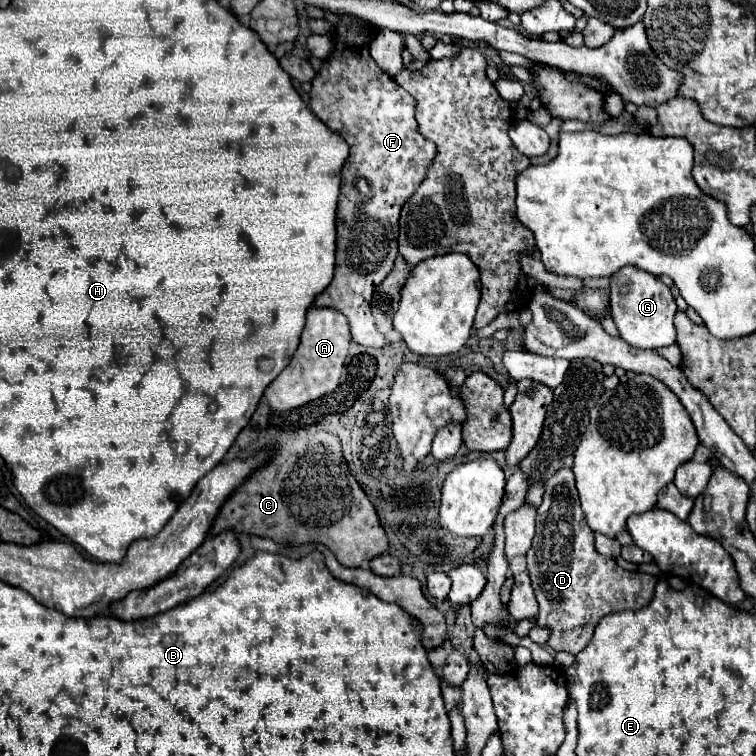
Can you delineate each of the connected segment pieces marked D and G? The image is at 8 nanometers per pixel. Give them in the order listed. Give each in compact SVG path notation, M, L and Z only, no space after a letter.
M560 468L552 478L546 480L544 500L536 516L536 536L532 540L532 548L526 554L526 562L528 562L528 574L532 580L534 594L540 604L540 614L536 618L536 624L540 628L550 630L548 648L556 652L564 650L570 654L578 654L580 650L584 650L592 640L598 622L606 614L618 612L618 610L640 610L648 606L654 596L654 586L658 582L658 576L644 574L644 572L628 572L620 568L614 558L606 558L596 552L594 532L588 530L584 512L580 508L578 490L574 486L574 474L570 468Z
M624 266L610 278L610 308L620 338L634 348L662 348L676 342L674 314L676 302L670 288L658 278L636 266Z

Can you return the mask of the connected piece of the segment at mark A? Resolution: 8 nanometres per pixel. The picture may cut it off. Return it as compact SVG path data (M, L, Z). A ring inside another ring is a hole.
M310 308L296 354L292 356L290 364L282 370L282 374L264 392L272 410L286 412L332 392L338 386L342 368L345 370L344 362L349 363L346 358L348 344L350 328L344 314L336 312L334 308Z

